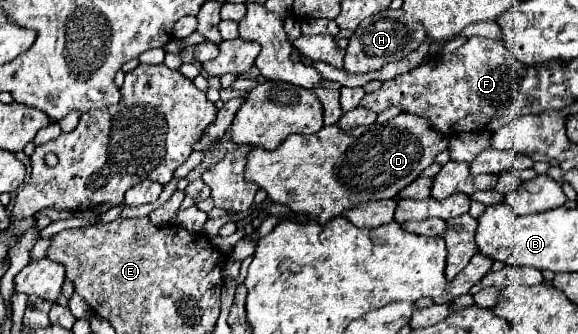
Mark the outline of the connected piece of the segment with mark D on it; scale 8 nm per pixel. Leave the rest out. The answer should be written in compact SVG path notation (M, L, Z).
M405 112L391 118L389 124L375 122L373 126L353 128L349 132L343 132L337 124L333 124L321 128L317 134L311 136L291 134L277 150L271 152L251 148L247 154L245 180L255 182L259 188L263 188L273 202L289 206L295 214L301 214L307 220L317 220L319 224L325 224L363 202L395 198L399 190L413 182L435 160L435 156L447 148L447 142L449 138L433 130L425 122L425 118L417 118L415 114Z

